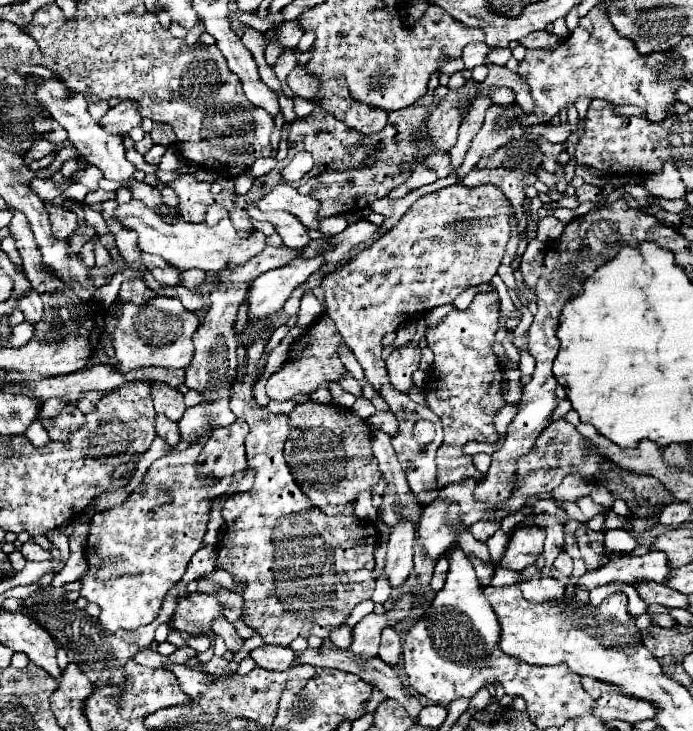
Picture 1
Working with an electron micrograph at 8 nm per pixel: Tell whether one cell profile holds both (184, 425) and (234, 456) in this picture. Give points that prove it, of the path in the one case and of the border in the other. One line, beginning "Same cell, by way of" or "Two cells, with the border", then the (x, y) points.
Two cells, with the border (204, 442), (206, 441), (206, 438), (209, 437), (209, 435), (211, 435), (211, 433), (215, 430)

